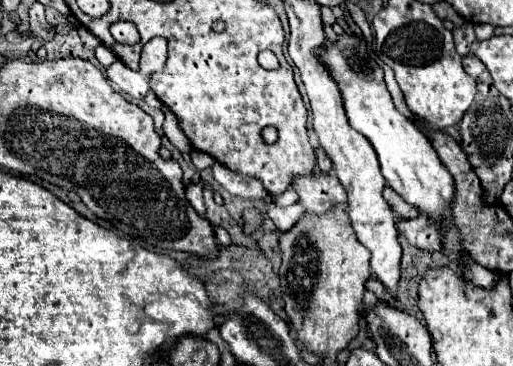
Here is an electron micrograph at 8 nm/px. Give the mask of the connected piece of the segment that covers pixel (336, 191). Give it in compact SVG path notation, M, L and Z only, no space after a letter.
M317 168L309 176L295 176L291 188L299 196L297 204L301 204L311 214L327 212L333 204L345 204L345 190L341 182Z

